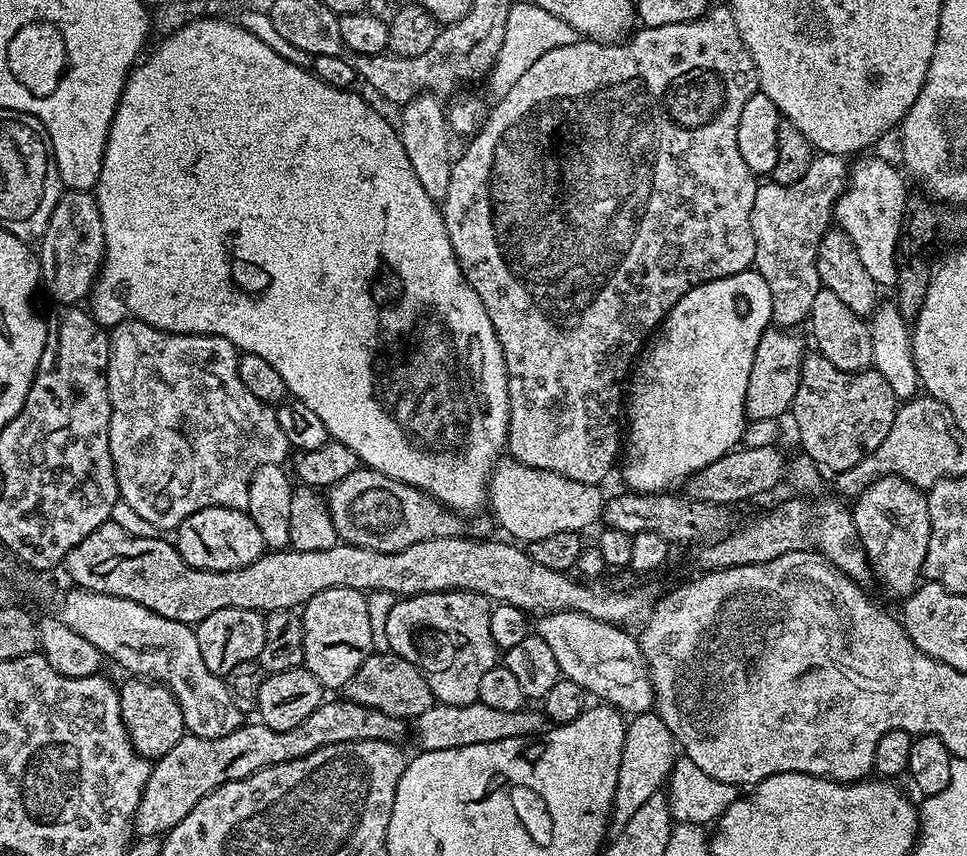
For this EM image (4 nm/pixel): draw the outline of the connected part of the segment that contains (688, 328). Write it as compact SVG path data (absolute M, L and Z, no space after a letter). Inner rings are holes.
M750 267L745 272L730 274L726 278L711 280L705 284L699 284L686 293L667 316L660 321L659 331L655 333L654 339L648 347L643 349L638 363L630 376L630 388L632 393L626 396L626 443L622 448L622 468L624 464L624 480L629 489L634 492L667 492L673 486L671 484L683 485L689 476L693 476L698 470L710 466L718 458L733 451L743 441L746 427L744 414L744 399L746 398L746 382L750 382L750 370L754 366L754 350L758 346L761 334L769 327L772 319L772 299L770 298L770 286L766 286L766 278L758 274L755 267ZM736 300L744 300L744 313L740 313L740 304Z

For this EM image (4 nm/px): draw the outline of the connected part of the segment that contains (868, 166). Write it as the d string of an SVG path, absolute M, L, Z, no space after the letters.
M867 156L851 165L844 193L836 200L834 220L838 228L849 236L854 250L858 250L858 258L862 258L862 266L866 266L866 274L874 278L877 286L892 286L896 282L900 231L904 229L910 192L904 189L905 177L899 167L896 169L876 156Z

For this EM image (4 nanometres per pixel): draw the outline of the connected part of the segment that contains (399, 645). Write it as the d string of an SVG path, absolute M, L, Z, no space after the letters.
M423 592L420 596L397 599L394 610L390 610L390 618L386 618L388 647L424 673L432 695L439 703L454 706L475 704L482 677L498 662L498 649L490 634L493 607L493 601L477 592Z

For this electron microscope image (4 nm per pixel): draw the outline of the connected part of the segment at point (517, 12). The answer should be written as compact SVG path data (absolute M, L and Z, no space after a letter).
M531 2L513 3L510 16L506 18L506 34L502 37L502 48L498 50L498 58L486 77L491 99L498 101L506 98L510 86L514 86L514 82L518 82L518 78L522 78L522 74L526 74L526 70L530 70L530 66L534 66L534 62L538 62L538 58L546 54L546 50L570 46L576 39L578 33L566 22L562 22L562 18L550 14L550 10L542 10Z

